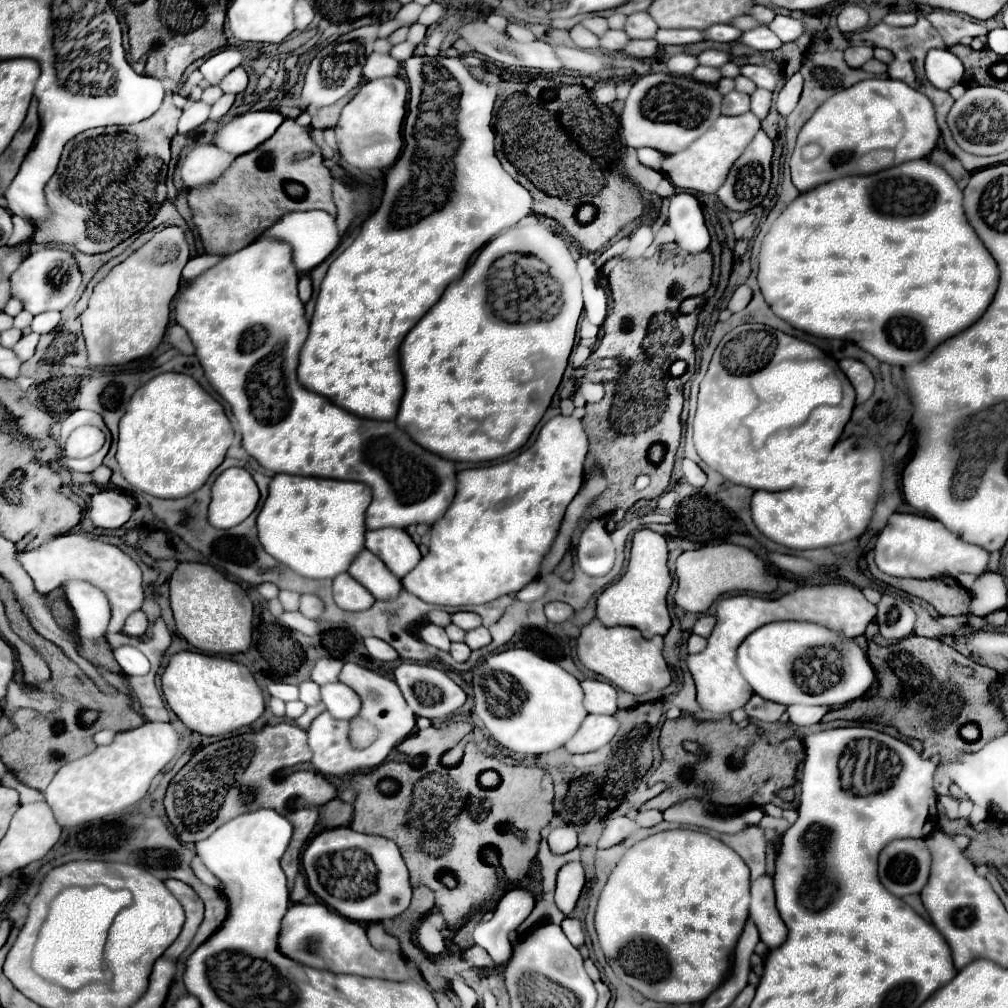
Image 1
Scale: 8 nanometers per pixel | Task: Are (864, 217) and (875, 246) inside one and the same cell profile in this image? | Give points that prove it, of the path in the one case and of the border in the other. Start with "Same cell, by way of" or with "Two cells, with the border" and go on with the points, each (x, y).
Same cell, by way of (865, 232)

